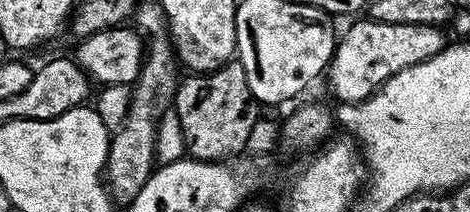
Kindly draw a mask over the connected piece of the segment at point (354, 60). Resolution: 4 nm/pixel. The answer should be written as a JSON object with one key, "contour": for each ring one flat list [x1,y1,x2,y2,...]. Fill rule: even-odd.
{"contour":[[361,17,345,31,345,36,335,43,333,60,327,68,327,79,333,86,333,95,342,104,361,103,383,86,395,73,411,65,419,65,438,55,447,45,444,30,431,25,391,25,387,21,375,21]]}

